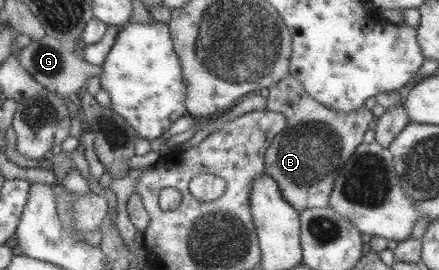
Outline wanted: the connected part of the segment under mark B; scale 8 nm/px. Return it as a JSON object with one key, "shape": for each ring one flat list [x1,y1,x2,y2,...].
{"shape":[[286,76,268,90,265,110,283,115,286,127,265,149,266,175,277,183,283,199,297,213,307,208,328,207,335,176,363,141,369,121,375,118,364,104,350,113,336,113,315,102,295,77]]}

